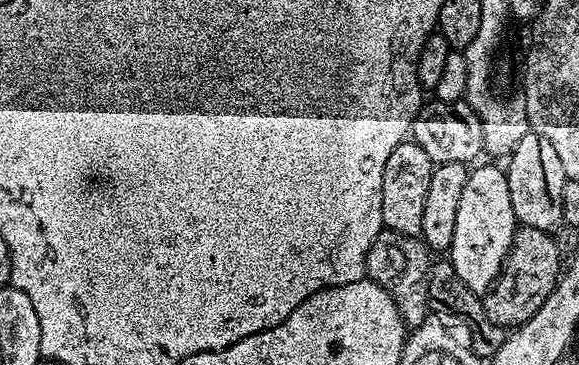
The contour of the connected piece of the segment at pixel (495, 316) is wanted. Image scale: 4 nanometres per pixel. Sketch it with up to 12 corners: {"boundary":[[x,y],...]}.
{"boundary":[[520,226],[483,295],[490,324],[526,324],[554,292],[552,234]]}

